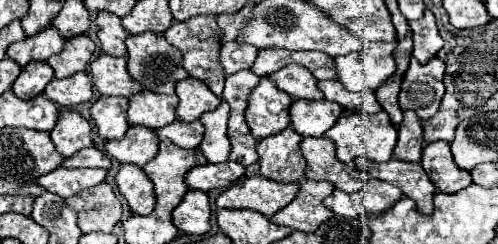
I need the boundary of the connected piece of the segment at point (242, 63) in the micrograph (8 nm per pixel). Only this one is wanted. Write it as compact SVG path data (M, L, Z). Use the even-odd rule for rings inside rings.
M226 42L220 52L220 60L222 60L226 76L240 70L250 70L256 58L256 52L258 50L254 46L244 46L242 42Z

